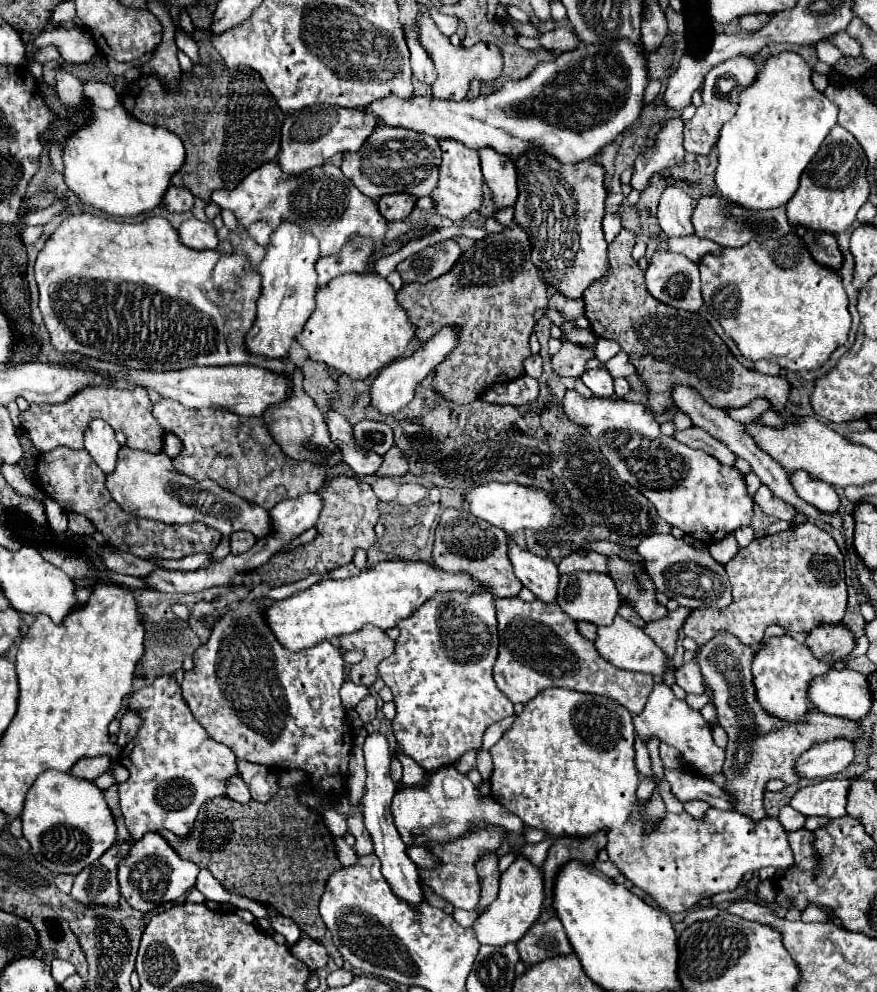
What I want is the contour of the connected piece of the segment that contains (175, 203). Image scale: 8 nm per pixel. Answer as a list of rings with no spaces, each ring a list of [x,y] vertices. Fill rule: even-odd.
[[[169,186],[167,194],[165,194],[165,206],[171,212],[187,212],[193,208],[193,194],[187,188],[177,188],[177,186]]]

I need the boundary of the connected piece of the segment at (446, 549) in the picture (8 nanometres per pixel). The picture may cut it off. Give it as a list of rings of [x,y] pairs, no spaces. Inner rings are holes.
[[[447,508],[441,514],[439,526],[435,530],[433,562],[447,572],[459,572],[459,570],[469,572],[473,578],[481,580],[489,588],[489,592],[495,594],[497,598],[517,596],[517,592],[521,590],[521,582],[515,576],[513,566],[509,562],[507,542],[509,542],[509,536],[497,526],[491,526],[489,522],[475,518],[467,510]]]

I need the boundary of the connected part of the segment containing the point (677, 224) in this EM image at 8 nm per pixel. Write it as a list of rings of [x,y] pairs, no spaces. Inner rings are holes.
[[[669,186],[663,190],[657,206],[657,220],[663,232],[669,236],[687,236],[693,234],[691,226],[691,212],[693,212],[693,198],[683,192],[679,186]]]

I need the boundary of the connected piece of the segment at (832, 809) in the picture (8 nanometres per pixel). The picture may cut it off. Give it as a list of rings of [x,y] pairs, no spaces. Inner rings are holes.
[[[823,780],[813,786],[797,790],[789,806],[801,812],[803,816],[825,816],[841,818],[845,816],[849,780]]]

